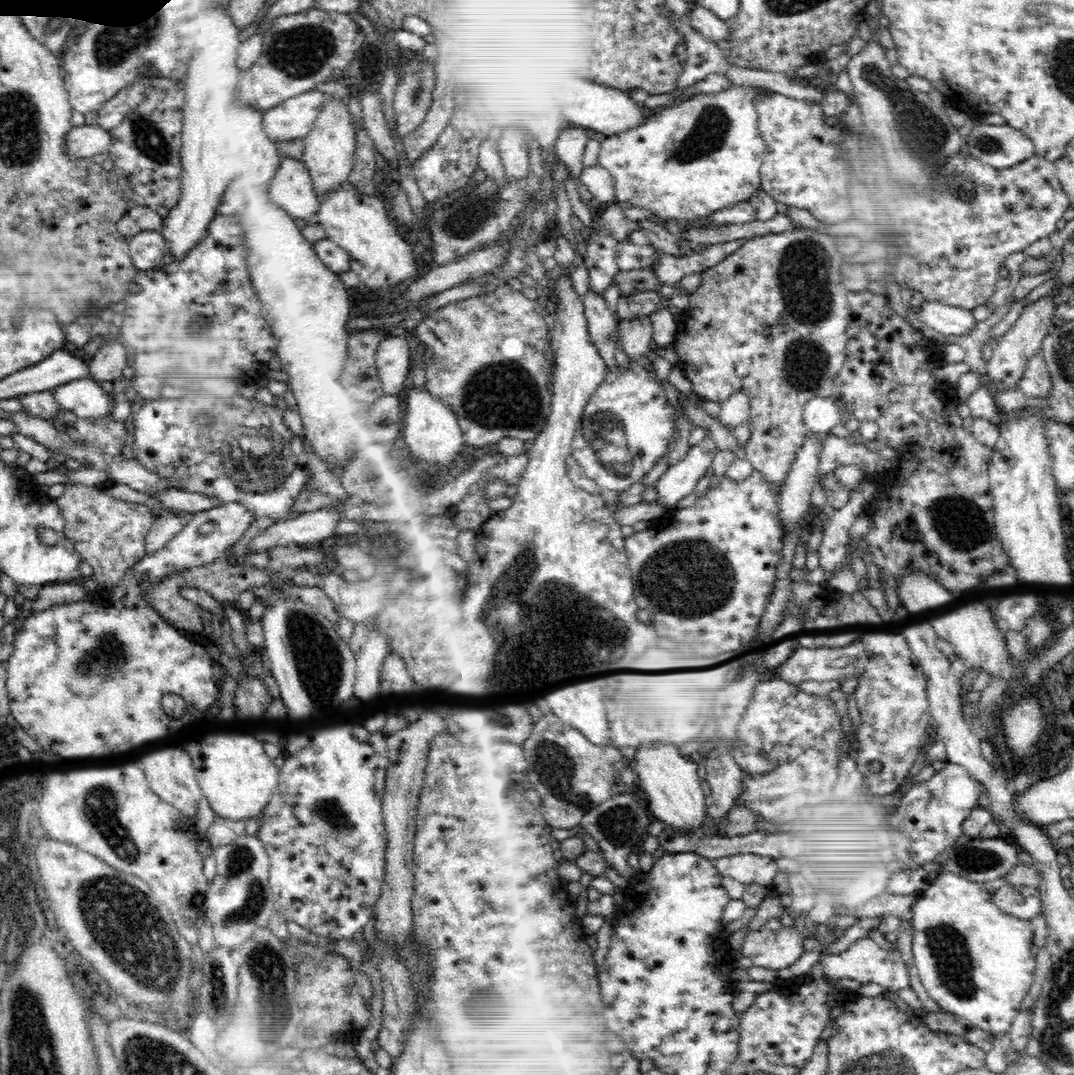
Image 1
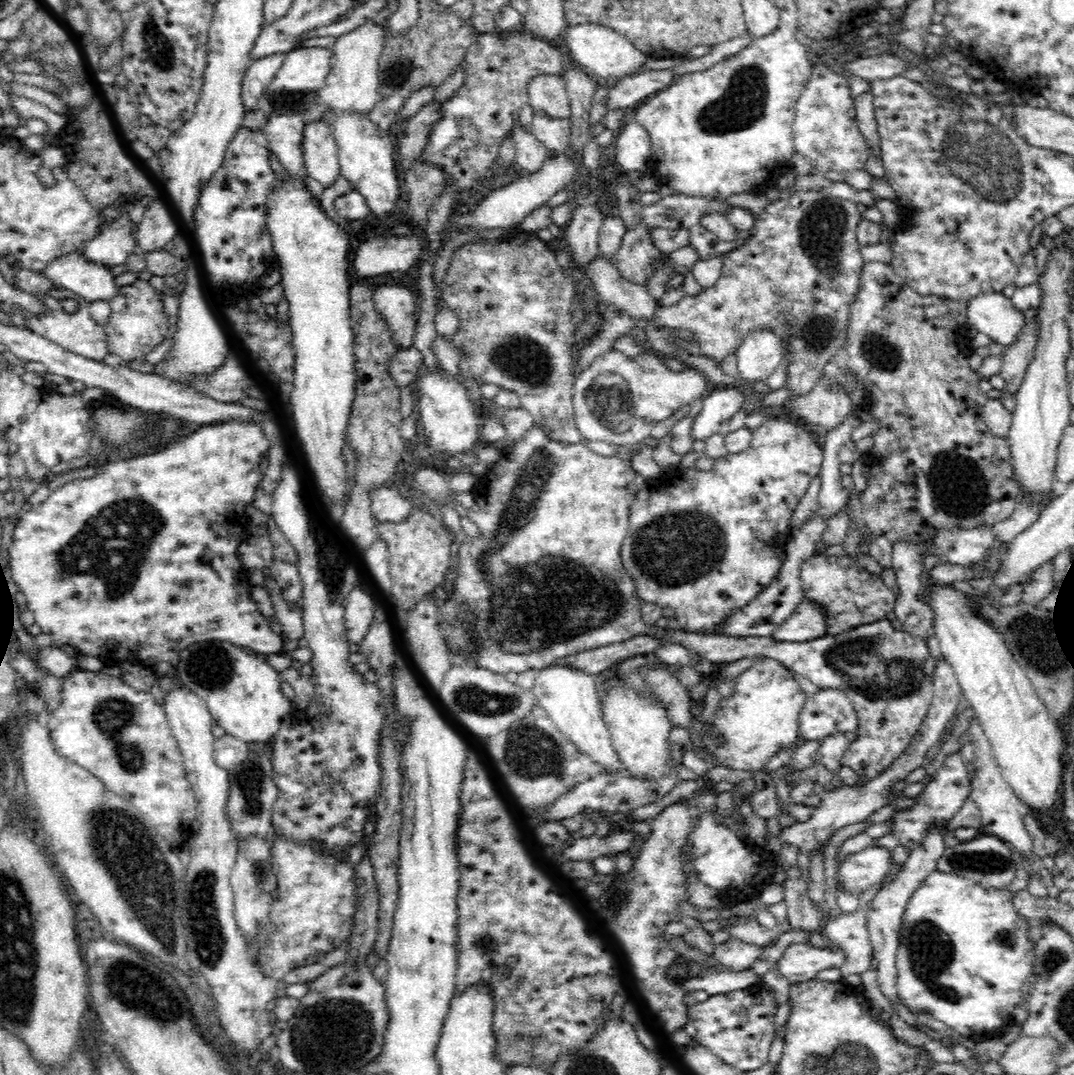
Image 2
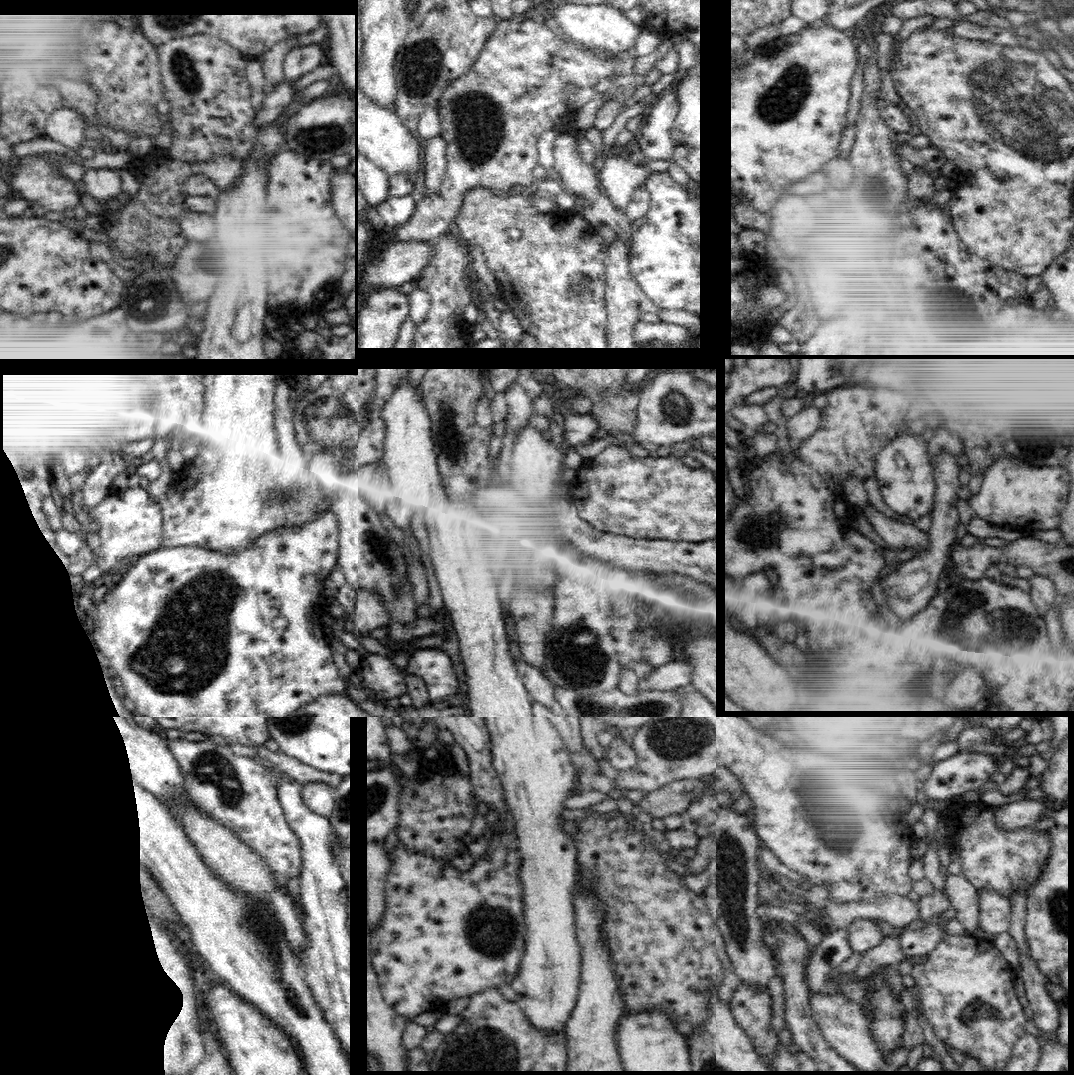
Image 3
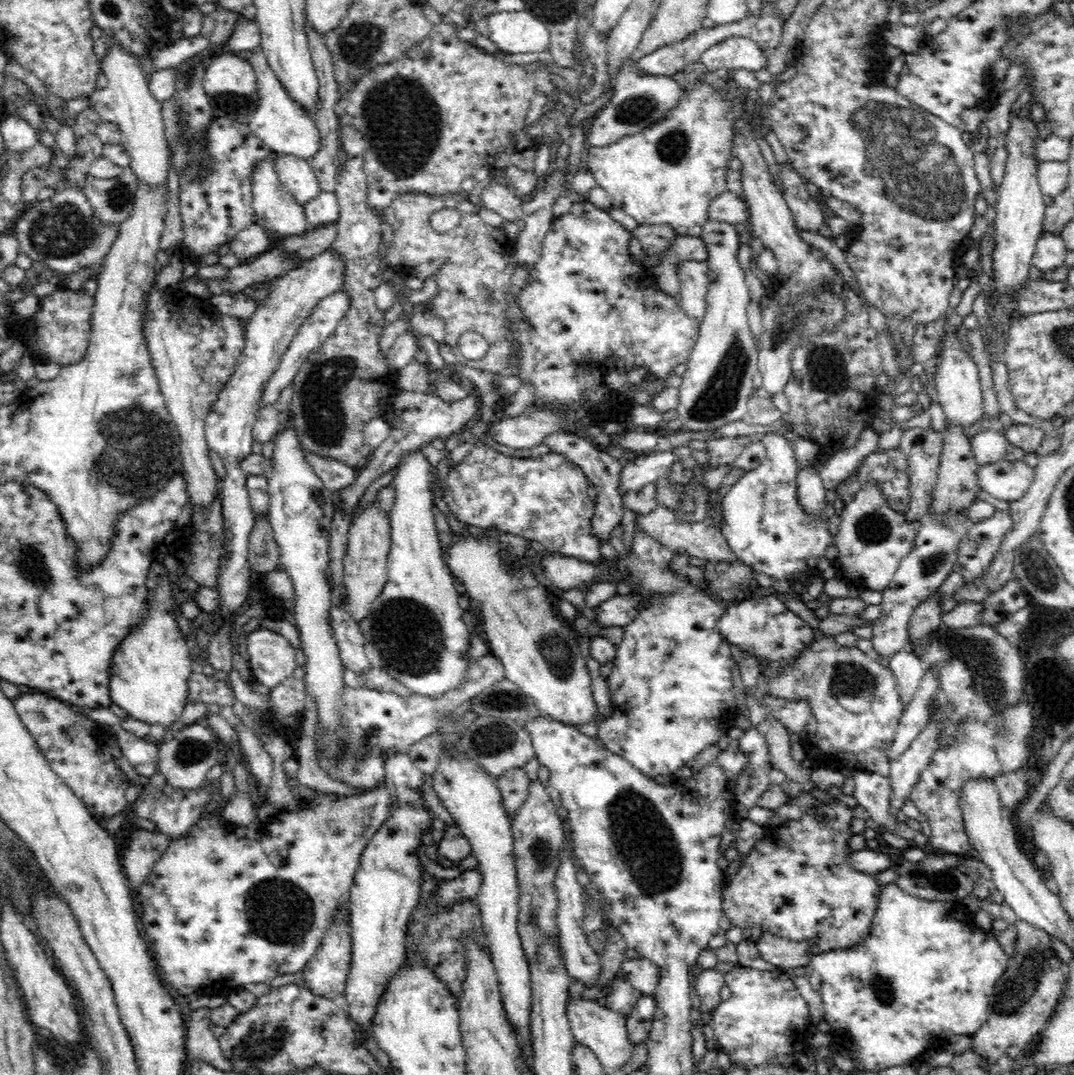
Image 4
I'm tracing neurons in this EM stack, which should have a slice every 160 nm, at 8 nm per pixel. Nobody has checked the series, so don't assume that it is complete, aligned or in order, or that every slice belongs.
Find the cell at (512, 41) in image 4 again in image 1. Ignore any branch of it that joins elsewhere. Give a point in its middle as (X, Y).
(597, 107)

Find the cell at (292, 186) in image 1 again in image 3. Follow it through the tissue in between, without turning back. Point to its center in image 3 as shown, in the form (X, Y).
(371, 180)

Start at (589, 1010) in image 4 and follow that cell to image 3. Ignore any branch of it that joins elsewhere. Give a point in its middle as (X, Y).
(845, 1025)

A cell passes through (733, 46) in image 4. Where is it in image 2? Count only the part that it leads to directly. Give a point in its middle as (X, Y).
(760, 14)

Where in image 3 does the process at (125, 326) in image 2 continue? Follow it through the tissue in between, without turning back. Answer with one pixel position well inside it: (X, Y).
(176, 387)

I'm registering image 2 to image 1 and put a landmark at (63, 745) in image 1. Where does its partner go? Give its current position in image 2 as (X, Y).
(67, 622)

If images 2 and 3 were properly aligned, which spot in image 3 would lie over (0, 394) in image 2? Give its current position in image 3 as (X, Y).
(72, 481)

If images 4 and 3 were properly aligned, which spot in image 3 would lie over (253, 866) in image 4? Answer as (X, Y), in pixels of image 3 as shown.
(462, 886)

